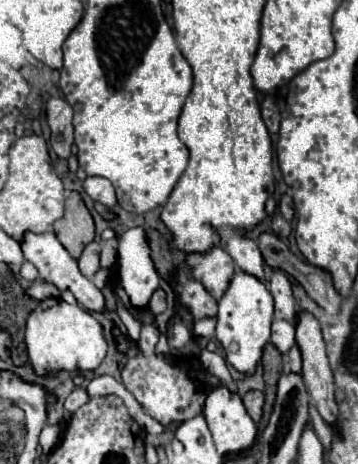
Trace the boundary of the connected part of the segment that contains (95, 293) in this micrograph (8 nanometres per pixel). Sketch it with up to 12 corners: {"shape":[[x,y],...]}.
{"shape":[[55,233],[23,235],[23,257],[39,277],[69,289],[91,311],[103,293],[81,275]]}

